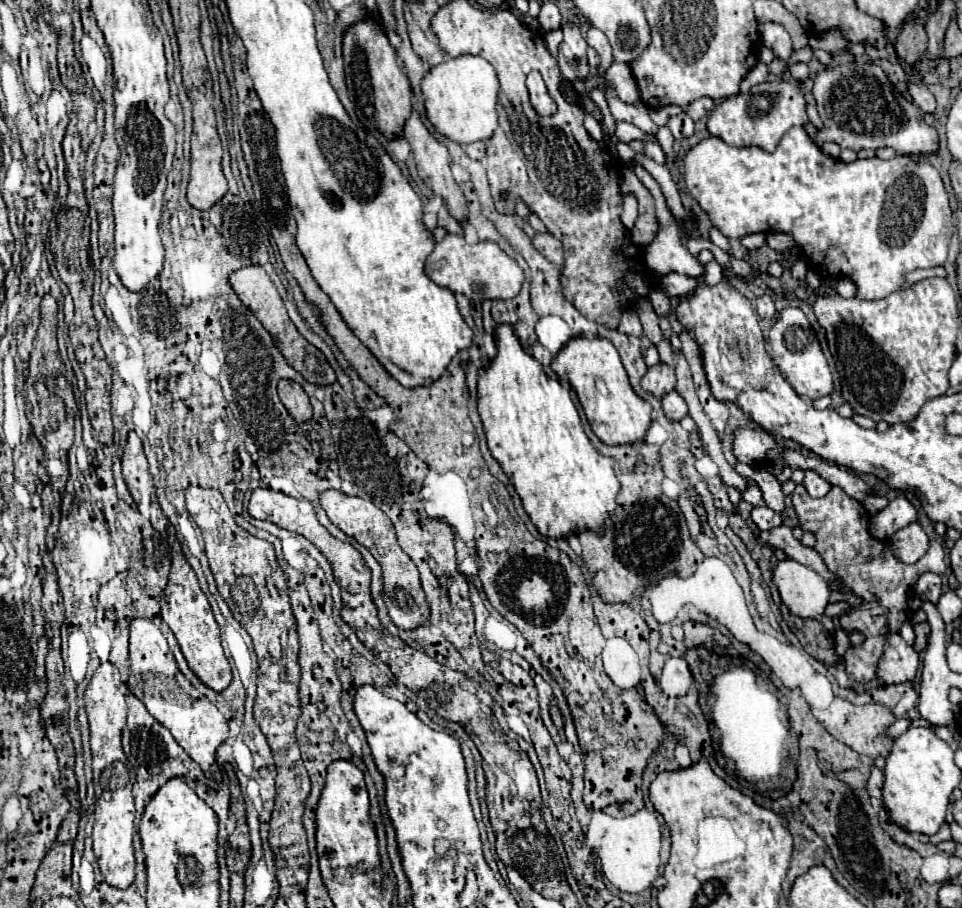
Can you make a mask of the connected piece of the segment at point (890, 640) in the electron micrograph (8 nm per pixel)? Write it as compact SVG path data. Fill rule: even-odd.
M890 634L886 638L886 650L878 664L878 678L884 684L904 684L914 682L918 672L918 652L910 648L900 634Z

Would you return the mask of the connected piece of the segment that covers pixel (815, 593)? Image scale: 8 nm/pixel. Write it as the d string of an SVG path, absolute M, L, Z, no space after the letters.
M786 558L778 562L772 580L780 590L782 602L792 614L800 618L824 620L824 608L828 604L830 590L820 574L800 562Z

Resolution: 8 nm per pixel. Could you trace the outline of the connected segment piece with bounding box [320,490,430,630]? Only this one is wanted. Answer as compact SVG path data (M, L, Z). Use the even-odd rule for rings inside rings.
M338 490L320 492L320 504L324 512L328 514L330 522L338 526L346 536L356 538L362 546L366 546L372 552L372 556L378 560L378 564L382 566L382 580L384 580L382 598L386 602L392 622L404 630L412 630L424 624L428 620L430 610L428 610L428 604L426 604L426 598L420 586L418 568L414 566L410 556L398 546L390 518L380 508L376 508L372 502L366 502L358 496L346 496Z

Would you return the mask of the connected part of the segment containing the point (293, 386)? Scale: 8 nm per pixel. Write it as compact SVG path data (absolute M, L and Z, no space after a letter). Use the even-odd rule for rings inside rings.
M282 380L278 384L278 396L282 400L282 404L286 406L288 414L296 420L296 422L306 422L312 418L312 406L310 400L306 396L306 392L300 388L300 384L290 382L290 380Z

